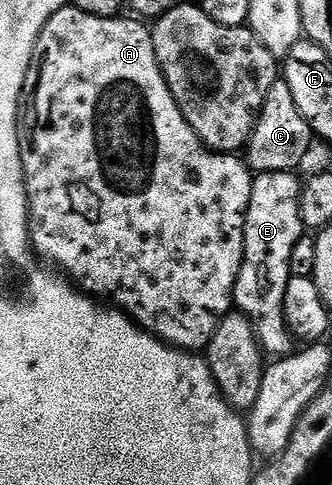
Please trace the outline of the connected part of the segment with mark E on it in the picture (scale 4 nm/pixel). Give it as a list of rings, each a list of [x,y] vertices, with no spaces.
[[[290,170],[254,175],[243,229],[243,263],[235,281],[234,309],[250,320],[264,355],[275,360],[293,350],[293,335],[285,321],[285,288],[292,277],[289,256],[293,256],[293,244],[305,234],[299,207],[303,195],[299,176]]]

